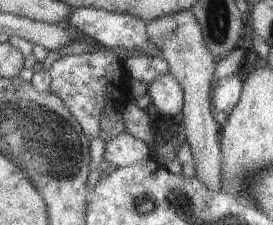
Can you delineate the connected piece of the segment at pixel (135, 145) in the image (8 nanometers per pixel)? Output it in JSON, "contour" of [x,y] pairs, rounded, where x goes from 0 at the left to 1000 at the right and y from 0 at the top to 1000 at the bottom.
{"contour":[[[443,587],[385,631],[370,733],[421,742],[476,733],[560,693],[560,667],[538,636]]]}

